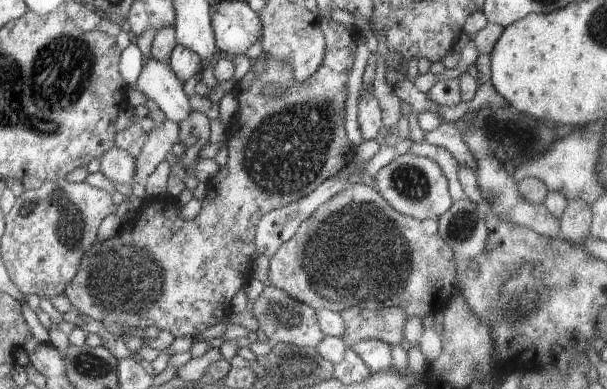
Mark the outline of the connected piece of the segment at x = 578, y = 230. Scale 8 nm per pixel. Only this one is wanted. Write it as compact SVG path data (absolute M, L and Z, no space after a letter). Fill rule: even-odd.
M582 200L570 201L564 215L559 219L561 238L582 245L590 235L591 206Z

